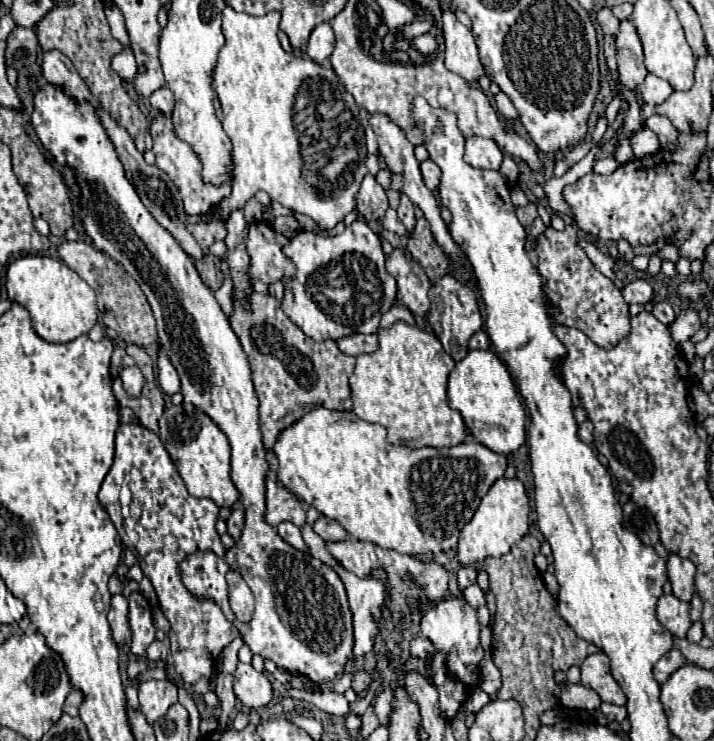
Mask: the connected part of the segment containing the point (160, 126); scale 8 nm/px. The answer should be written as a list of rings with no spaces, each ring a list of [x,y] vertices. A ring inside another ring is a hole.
[[[162,113],[156,115],[150,125],[150,135],[154,141],[152,151],[156,153],[156,167],[162,169],[178,187],[186,215],[208,215],[224,197],[230,195],[230,191],[232,191],[230,181],[224,181],[222,185],[210,185],[210,183],[202,181],[202,161],[200,161],[198,153],[194,153],[194,149],[190,149],[190,145],[186,145],[186,141],[182,141],[174,133],[174,125],[172,125],[170,117],[166,117]]]

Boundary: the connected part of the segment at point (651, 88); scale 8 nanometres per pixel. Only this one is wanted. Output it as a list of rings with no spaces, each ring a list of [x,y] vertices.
[[[648,75],[644,83],[638,87],[638,91],[648,105],[662,105],[662,101],[666,101],[674,89],[664,79],[656,75]]]

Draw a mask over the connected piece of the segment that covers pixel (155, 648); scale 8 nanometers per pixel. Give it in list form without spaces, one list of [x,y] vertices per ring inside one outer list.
[[[158,639],[148,647],[148,653],[146,653],[146,657],[154,663],[158,663],[160,659],[166,659],[166,655],[168,655],[168,647],[164,641],[158,641]]]

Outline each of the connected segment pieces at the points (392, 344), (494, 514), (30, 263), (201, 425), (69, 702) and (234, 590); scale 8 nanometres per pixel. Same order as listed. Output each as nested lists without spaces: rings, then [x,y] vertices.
[[[396,321],[388,329],[378,329],[378,349],[372,353],[360,353],[356,357],[354,373],[350,375],[350,397],[354,403],[354,413],[362,421],[380,423],[388,429],[388,441],[392,445],[410,445],[410,447],[452,447],[462,443],[466,437],[464,421],[460,413],[448,407],[446,399],[446,381],[452,371],[454,361],[444,353],[436,335],[410,325],[406,321]]]
[[[498,479],[486,497],[482,497],[478,509],[474,511],[474,517],[460,529],[460,539],[458,545],[454,547],[456,557],[454,561],[468,567],[468,565],[478,565],[486,557],[500,557],[510,551],[510,547],[520,541],[530,525],[530,503],[524,485],[518,479]]]
[[[42,255],[18,257],[6,271],[6,291],[10,301],[28,309],[34,331],[50,343],[68,343],[86,335],[98,317],[94,289],[60,259]]]
[[[168,407],[160,417],[160,441],[166,445],[180,477],[194,497],[208,497],[218,507],[232,507],[240,493],[230,479],[230,445],[216,423],[196,407]]]
[[[72,691],[72,693],[68,695],[68,699],[66,699],[66,703],[64,703],[63,712],[72,715],[72,717],[76,717],[82,701],[84,701],[84,695],[82,695],[80,691]]]
[[[230,571],[228,577],[228,597],[234,615],[240,621],[250,621],[254,613],[254,595],[250,593],[250,587],[246,585],[246,581],[242,581],[242,577],[236,571]]]

